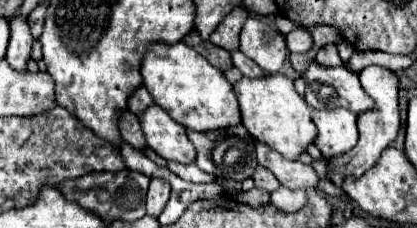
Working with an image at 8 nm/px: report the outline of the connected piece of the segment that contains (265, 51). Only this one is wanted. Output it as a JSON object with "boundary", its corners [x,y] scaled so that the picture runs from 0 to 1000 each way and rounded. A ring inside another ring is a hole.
{"boundary":[[[595,75],[576,145],[576,224],[638,320],[662,320],[686,259],[681,154],[619,75]]]}

